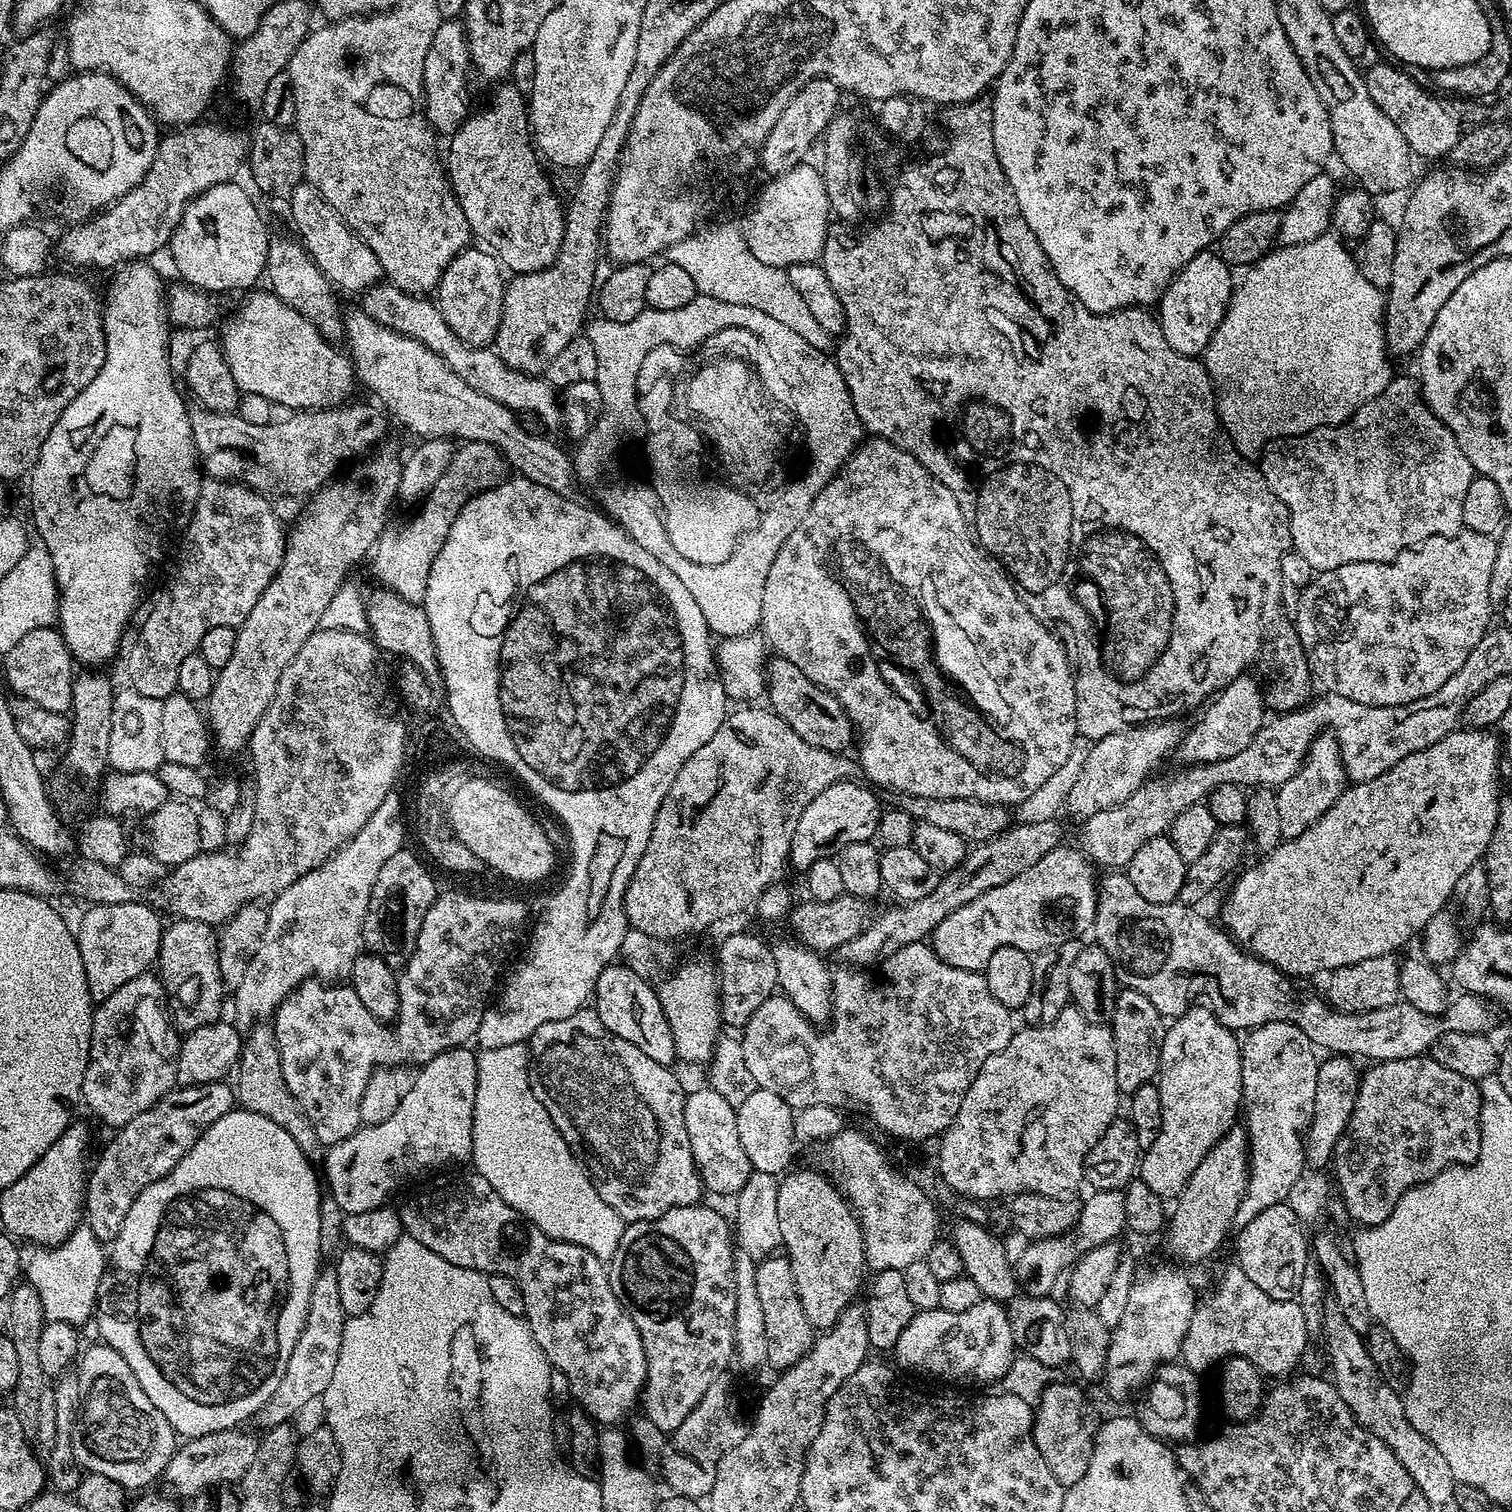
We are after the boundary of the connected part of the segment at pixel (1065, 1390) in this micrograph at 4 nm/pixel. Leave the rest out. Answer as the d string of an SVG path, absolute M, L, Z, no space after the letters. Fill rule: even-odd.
M1049 1382L1040 1399L1034 1404L1032 1437L1038 1446L1038 1454L1050 1466L1050 1474L1065 1486L1078 1482L1090 1466L1092 1441L1098 1431L1098 1420L1092 1417L1092 1408L1084 1392L1076 1384Z

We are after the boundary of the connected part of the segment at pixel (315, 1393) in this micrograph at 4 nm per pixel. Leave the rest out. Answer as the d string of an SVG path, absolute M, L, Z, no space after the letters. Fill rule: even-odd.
M332 1266L321 1267L314 1282L314 1290L310 1290L310 1306L304 1329L294 1346L294 1354L290 1354L290 1362L286 1362L286 1374L282 1382L278 1382L278 1390L270 1394L254 1417L255 1423L261 1424L261 1429L289 1423L295 1412L302 1411L311 1400L319 1401L323 1397L326 1386L330 1386L330 1378L334 1378L334 1366L338 1366L338 1350L342 1346L345 1319L342 1298L338 1295L336 1269Z

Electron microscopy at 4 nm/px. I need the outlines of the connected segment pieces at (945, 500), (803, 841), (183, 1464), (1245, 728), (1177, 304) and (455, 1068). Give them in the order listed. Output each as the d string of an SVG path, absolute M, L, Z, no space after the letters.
M872 438L869 441L869 444L864 442L859 445L846 467L837 472L836 477L828 483L827 487L820 491L818 498L810 506L806 518L802 518L802 522L794 530L794 534L790 534L790 538L786 538L782 550L778 550L778 554L774 558L774 566L770 566L770 574L766 576L766 586L762 595L759 631L770 645L771 651L772 648L776 651L775 655L777 657L788 660L794 666L798 666L798 670L802 670L806 674L806 678L810 678L810 682L814 682L819 688L826 689L831 696L836 696L845 712L851 716L853 725L857 729L864 728L864 741L860 744L858 764L862 772L865 772L873 780L873 782L871 781L873 785L885 784L888 788L896 787L897 793L905 796L921 796L922 798L938 798L939 800L964 798L966 800L986 802L987 804L1015 806L1030 794L1034 794L1034 790L1038 790L1038 786L1042 786L1042 782L1046 782L1046 778L1050 778L1050 774L1054 774L1054 770L1058 770L1058 766L1062 766L1062 762L1066 762L1066 758L1070 758L1070 750L1074 746L1078 735L1076 726L1076 678L1072 674L1072 665L1068 663L1068 655L1064 652L1060 637L1048 625L1038 618L1034 618L1034 614L1030 614L1030 610L1022 602L1016 585L989 559L983 547L974 539L973 533L970 531L969 517L968 520L964 517L967 515L965 509L960 507L956 493L951 492L946 486L942 486L942 482L938 482L938 478L931 476L924 468L924 463L921 460L917 460L911 452L894 446L888 440Z
M841 782L830 786L822 790L822 794L818 794L810 806L806 806L806 814L802 814L802 819L798 821L798 830L794 830L791 867L806 870L814 866L814 862L829 859L841 847L842 842L868 842L875 837L882 804L876 801L871 787L863 788L856 783Z
M227 1428L221 1432L211 1432L205 1436L185 1439L164 1467L163 1482L173 1488L173 1493L181 1492L185 1498L191 1498L201 1490L215 1489L215 1484L232 1484L243 1481L250 1462L254 1462L257 1437L244 1430Z
M1241 674L1233 678L1231 684L1226 685L1219 695L1199 713L1200 721L1189 732L1187 729L1183 733L1178 745L1181 765L1209 764L1230 758L1246 750L1246 746L1250 746L1253 738L1260 733L1266 723L1266 715L1264 716L1266 696L1262 691L1261 681L1259 684L1254 677L1248 675Z
M1205 250L1173 276L1158 301L1160 329L1170 346L1180 356L1199 357L1208 348L1210 338L1218 330L1232 301L1233 269L1215 251Z
M461 1046L459 1048L447 1048L442 1054L438 1054L432 1060L428 1060L419 1069L420 1073L416 1076L416 1081L412 1085L407 1085L406 1091L401 1095L398 1102L398 1110L394 1110L394 1114L390 1114L390 1118L386 1118L386 1122L378 1122L362 1126L358 1129L349 1140L342 1141L335 1149L336 1160L340 1164L368 1164L368 1192L372 1195L370 1200L371 1207L382 1208L389 1203L388 1195L396 1192L408 1180L408 1175L416 1176L419 1172L424 1172L427 1168L436 1168L439 1164L444 1164L447 1160L460 1160L469 1155L472 1151L472 1099L476 1096L476 1056L471 1053L469 1047Z

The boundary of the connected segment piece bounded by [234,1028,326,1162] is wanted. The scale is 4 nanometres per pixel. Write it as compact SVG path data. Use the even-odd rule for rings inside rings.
M264 1028L254 1029L252 1036L253 1040L243 1045L238 1061L238 1071L235 1073L237 1076L234 1079L235 1103L244 1110L259 1110L263 1116L282 1126L282 1130L286 1130L286 1134L290 1134L294 1142L298 1142L304 1156L313 1162L319 1161L319 1156L326 1152L325 1145L321 1144L318 1134L314 1134L310 1118L306 1118L302 1106L298 1106L294 1094L290 1094L286 1086L275 1039L270 1035L269 1029L267 1032Z

